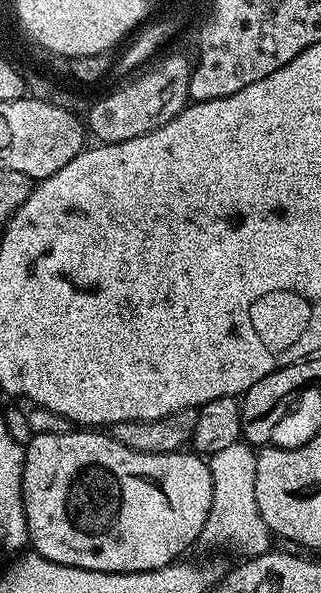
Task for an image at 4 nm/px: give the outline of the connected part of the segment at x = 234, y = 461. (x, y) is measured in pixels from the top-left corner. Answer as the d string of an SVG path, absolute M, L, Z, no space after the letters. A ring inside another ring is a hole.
M239 443L232 447L224 447L224 451L209 454L208 464L212 475L212 507L208 511L208 519L202 528L201 540L210 545L235 545L243 549L243 554L250 555L255 551L266 551L271 548L272 534L266 528L264 519L256 507L256 459L258 453L251 446Z

